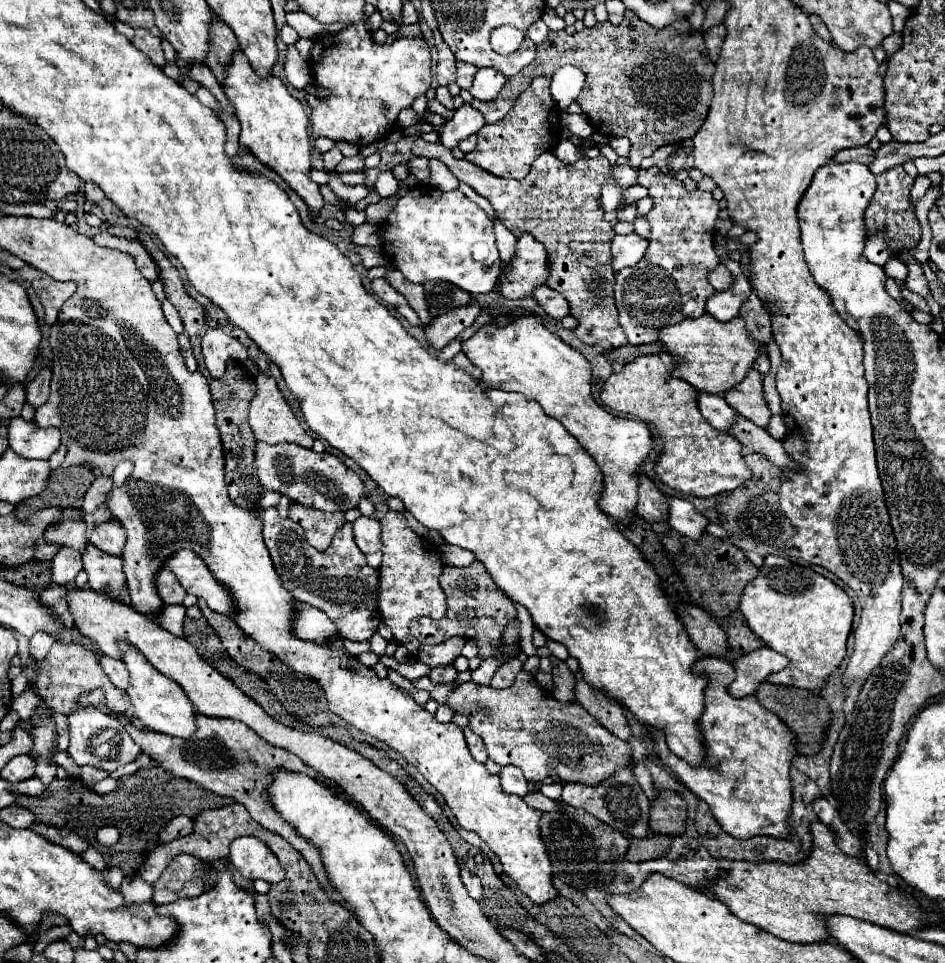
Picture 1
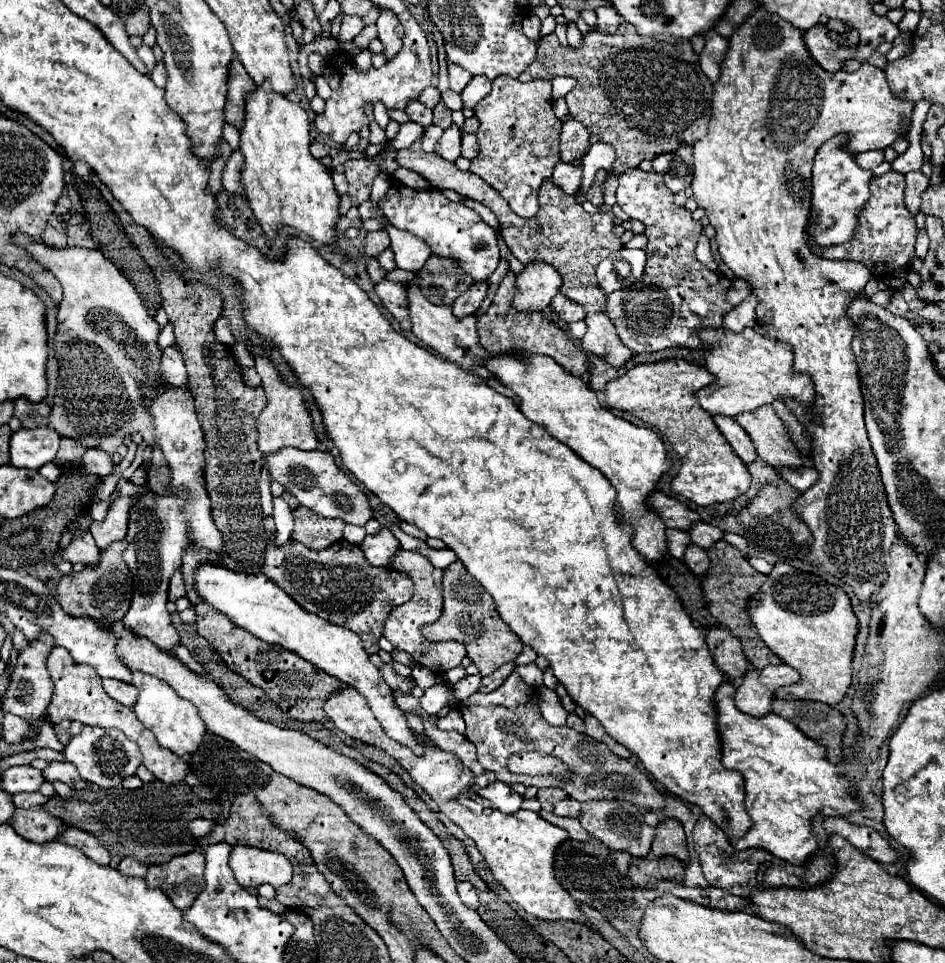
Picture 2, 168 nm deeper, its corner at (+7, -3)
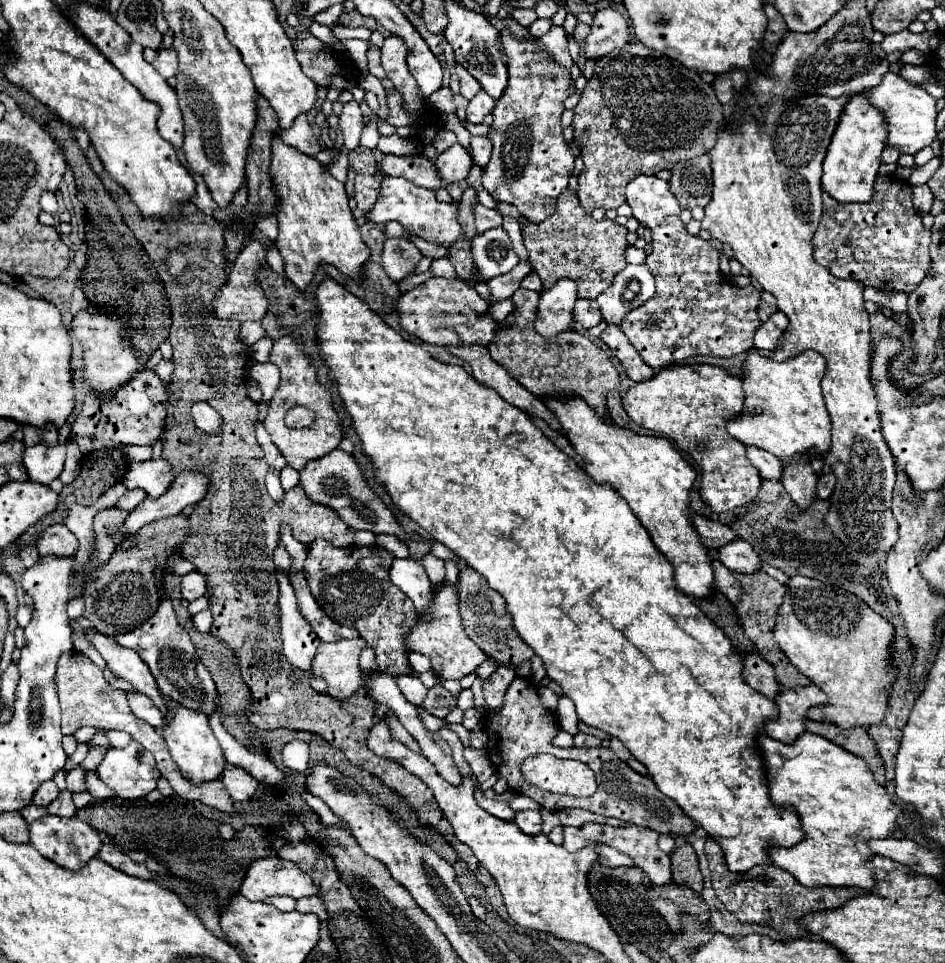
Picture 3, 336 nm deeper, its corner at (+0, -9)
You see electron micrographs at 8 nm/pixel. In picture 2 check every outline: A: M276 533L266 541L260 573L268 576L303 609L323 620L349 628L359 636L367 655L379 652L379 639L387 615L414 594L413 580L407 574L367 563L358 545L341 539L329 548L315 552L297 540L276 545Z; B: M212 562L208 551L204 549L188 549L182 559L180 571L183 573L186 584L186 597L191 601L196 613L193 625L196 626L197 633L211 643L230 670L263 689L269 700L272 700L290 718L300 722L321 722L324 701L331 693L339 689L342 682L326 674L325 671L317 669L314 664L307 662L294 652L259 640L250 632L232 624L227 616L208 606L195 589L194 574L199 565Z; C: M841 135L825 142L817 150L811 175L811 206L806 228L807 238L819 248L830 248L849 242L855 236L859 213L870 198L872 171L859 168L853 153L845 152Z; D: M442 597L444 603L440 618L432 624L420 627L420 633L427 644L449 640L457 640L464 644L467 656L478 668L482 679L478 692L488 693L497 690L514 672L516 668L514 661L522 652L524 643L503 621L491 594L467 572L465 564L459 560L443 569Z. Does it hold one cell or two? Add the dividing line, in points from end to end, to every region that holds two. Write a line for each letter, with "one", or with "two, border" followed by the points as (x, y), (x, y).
A: one
B: one
C: one
D: two, border (513, 662), (505, 662), (481, 678)

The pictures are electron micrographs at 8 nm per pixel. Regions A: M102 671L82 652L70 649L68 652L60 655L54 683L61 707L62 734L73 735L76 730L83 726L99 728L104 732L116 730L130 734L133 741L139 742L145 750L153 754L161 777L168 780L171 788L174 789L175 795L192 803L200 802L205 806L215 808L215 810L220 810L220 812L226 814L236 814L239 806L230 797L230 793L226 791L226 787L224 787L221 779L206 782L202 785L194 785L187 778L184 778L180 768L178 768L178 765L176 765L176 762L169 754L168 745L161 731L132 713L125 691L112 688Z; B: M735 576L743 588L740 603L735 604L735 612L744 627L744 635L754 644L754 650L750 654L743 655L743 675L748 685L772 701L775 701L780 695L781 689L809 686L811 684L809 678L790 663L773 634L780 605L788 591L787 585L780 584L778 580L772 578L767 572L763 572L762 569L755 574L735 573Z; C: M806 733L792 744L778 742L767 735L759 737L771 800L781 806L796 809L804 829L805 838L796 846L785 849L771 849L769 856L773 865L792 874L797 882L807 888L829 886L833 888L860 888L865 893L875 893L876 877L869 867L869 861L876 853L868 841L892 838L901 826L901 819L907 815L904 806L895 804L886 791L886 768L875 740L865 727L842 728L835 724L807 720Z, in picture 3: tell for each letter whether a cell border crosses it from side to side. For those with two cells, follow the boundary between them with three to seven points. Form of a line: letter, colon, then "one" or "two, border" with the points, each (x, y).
A: one
B: two, border (754, 650), (773, 667), (775, 678), (781, 688)
C: two, border (807, 731), (822, 735), (858, 755), (868, 765), (874, 778), (884, 787)

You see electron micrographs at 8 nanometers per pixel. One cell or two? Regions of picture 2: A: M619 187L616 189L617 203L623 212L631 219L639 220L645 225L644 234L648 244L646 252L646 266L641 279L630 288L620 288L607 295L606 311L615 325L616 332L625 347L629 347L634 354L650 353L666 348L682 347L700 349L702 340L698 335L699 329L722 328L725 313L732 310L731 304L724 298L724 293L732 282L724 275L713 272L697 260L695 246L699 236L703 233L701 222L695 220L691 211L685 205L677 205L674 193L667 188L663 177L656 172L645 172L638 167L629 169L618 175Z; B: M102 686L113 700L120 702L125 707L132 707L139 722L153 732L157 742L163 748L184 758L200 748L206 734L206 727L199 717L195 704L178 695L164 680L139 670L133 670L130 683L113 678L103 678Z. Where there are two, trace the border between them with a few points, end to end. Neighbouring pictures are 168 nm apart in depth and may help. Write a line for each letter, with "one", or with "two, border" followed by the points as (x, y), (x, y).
A: one
B: two, border (129, 683), (137, 690), (137, 697), (132, 707)

